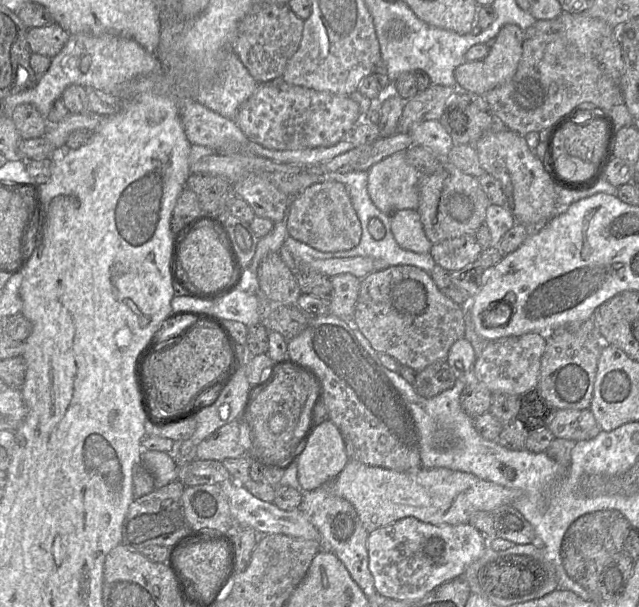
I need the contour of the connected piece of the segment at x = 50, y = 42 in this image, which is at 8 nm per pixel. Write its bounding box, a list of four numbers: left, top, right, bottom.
[26,22,69,58]

